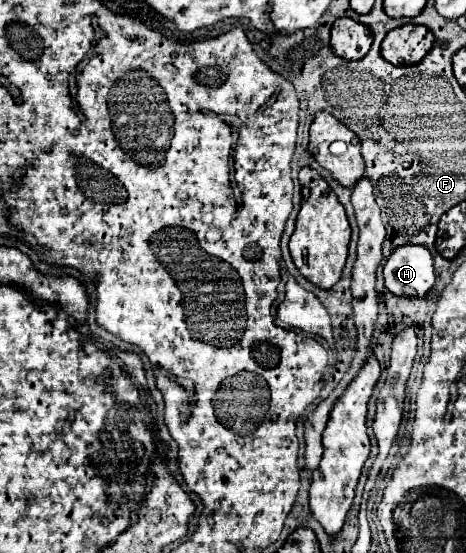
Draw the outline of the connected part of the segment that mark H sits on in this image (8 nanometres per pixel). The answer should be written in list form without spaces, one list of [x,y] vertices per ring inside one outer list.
[[[418,244],[394,248],[384,264],[384,288],[396,296],[422,298],[432,288],[434,280],[432,254]]]

